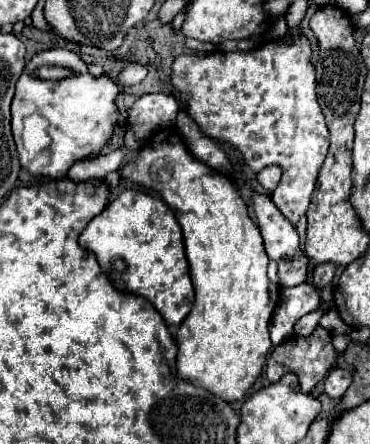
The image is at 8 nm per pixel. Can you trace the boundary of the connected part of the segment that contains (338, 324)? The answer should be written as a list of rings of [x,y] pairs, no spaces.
[[[329,310],[321,320],[319,320],[319,326],[323,326],[325,330],[329,330],[331,334],[351,334],[351,326],[347,326],[343,320],[341,320],[341,316],[339,316],[339,312],[337,310]]]

